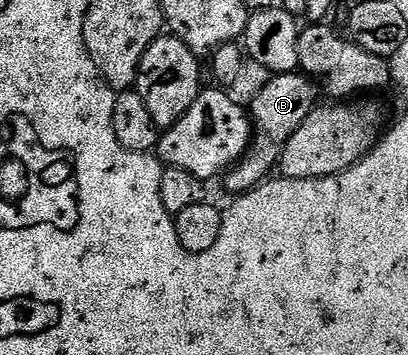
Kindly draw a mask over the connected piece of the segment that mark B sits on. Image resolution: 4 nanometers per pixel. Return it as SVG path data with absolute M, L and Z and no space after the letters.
M298 71L286 72L283 75L272 75L271 80L264 86L249 105L249 115L252 120L252 129L254 136L252 137L251 146L247 149L243 159L234 165L225 175L225 186L231 191L231 194L242 194L250 191L254 187L258 187L278 165L279 156L282 152L282 146L294 134L297 126L308 117L308 114L318 105L316 83L306 75L300 74Z

